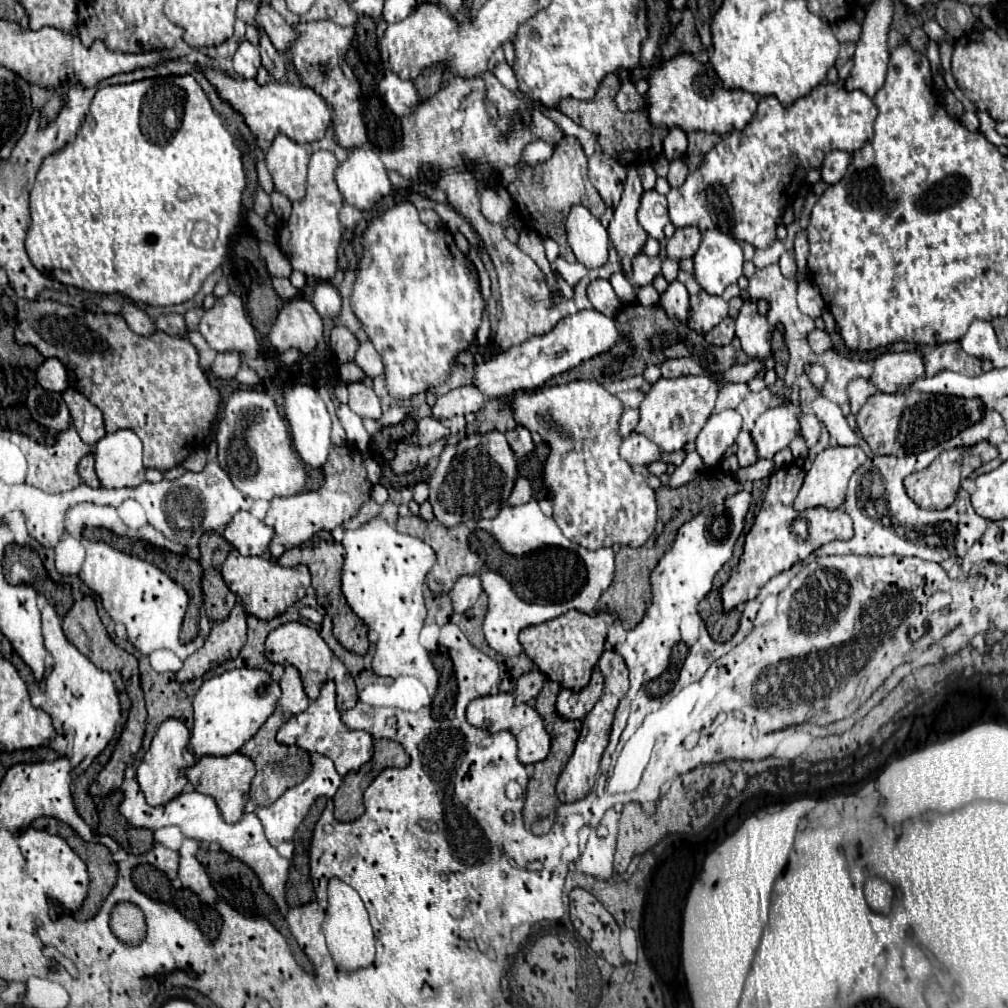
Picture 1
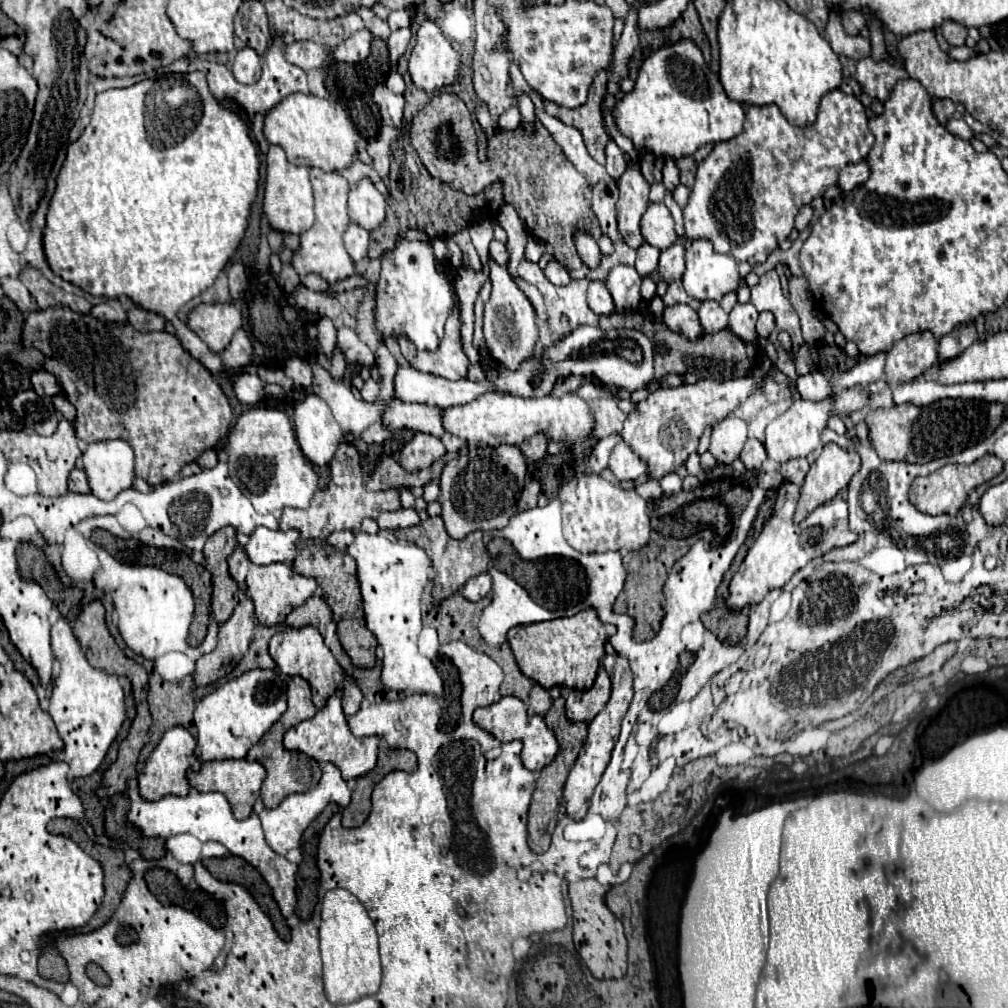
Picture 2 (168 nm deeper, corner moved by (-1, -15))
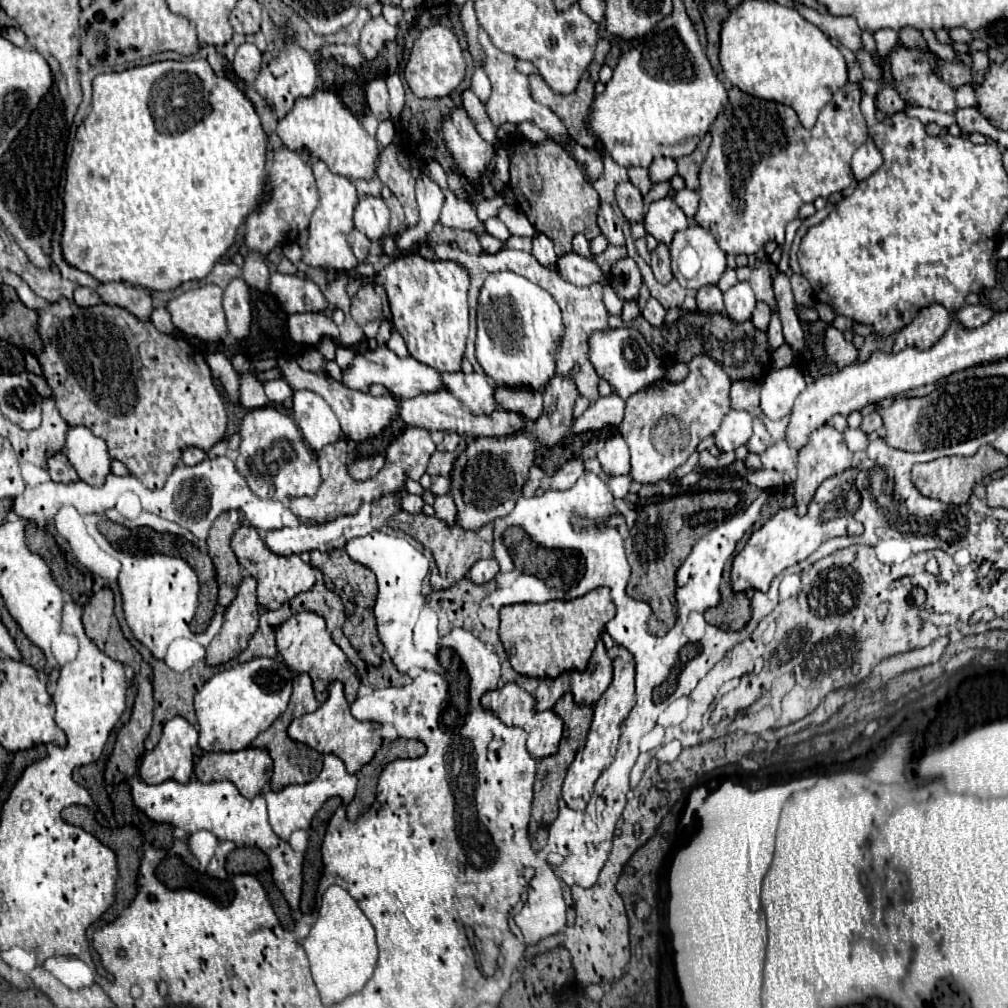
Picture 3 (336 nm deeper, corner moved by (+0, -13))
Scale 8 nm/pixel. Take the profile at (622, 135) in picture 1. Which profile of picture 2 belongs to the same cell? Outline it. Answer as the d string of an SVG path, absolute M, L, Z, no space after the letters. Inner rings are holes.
M602 70L594 76L594 82L588 92L588 102L578 108L566 108L566 106L544 100L544 110L550 116L562 120L564 124L572 124L574 128L580 130L590 156L594 160L598 160L600 164L606 162L604 146L608 142L608 134L602 128L602 112L600 112L600 104L602 104L602 98L606 92L606 78L608 78L606 70Z

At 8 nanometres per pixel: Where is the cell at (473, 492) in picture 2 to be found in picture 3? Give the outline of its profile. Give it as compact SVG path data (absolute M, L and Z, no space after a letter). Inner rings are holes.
M513 434L505 440L477 438L457 458L451 472L451 498L457 506L457 524L465 530L479 530L495 518L507 516L529 476L535 458L535 442L527 434Z

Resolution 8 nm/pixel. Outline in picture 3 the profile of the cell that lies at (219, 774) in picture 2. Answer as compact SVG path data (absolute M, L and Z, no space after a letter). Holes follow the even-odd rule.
M245 748L239 752L207 752L195 764L199 782L229 780L241 796L255 798L271 778L271 756L265 750Z

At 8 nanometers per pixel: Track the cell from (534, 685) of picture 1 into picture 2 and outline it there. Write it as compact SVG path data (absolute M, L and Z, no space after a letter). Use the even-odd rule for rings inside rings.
M534 684L532 692L530 692L530 698L528 698L528 714L530 714L530 716L534 716L534 714L544 716L544 714L548 712L548 708L552 706L550 698L554 701L560 696L560 687L555 687L555 692L553 693L551 690L548 691L546 688L542 688L540 684Z

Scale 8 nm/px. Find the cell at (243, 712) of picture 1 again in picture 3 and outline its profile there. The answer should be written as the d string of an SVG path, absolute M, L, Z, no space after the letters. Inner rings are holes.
M255 658L217 672L195 694L195 712L199 722L199 748L203 752L237 752L265 732L289 704L293 672L281 658Z

